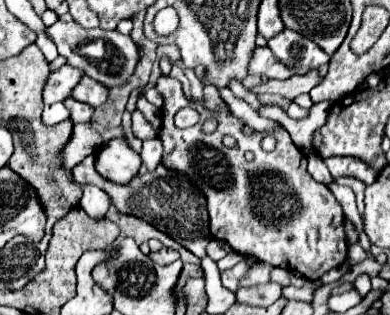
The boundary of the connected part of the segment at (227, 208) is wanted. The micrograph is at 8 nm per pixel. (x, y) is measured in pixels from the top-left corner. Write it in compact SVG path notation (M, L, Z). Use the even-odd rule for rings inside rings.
M170 76L158 78L156 88L164 96L160 132L164 144L162 162L172 170L188 174L204 192L212 238L224 240L242 256L252 256L276 268L288 266L288 270L294 270L312 282L346 260L348 244L342 206L326 184L318 184L310 178L306 172L306 154L292 144L290 134L284 128L276 128L278 144L274 152L264 152L260 148L262 132L244 134L244 122L234 122L238 118L224 108L220 112L200 110L200 122L180 130L174 126L174 114L192 102L182 94L180 82ZM212 116L220 120L218 130L214 134L204 134L202 124ZM226 134L234 136L234 148L224 148L222 136ZM246 150L254 152L252 162L246 162ZM244 168L248 168L248 172L244 172Z

